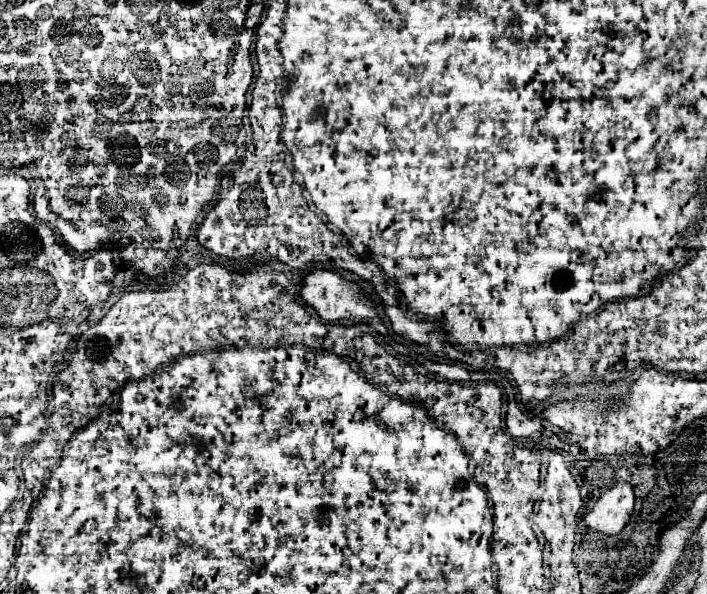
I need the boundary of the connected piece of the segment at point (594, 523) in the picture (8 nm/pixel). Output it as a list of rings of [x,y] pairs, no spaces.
[[[616,483],[600,495],[584,521],[590,529],[596,529],[606,535],[618,535],[630,519],[634,509],[634,491],[630,483]]]

